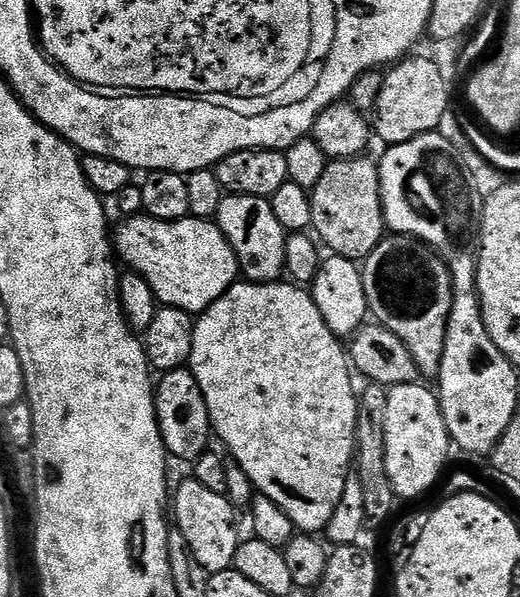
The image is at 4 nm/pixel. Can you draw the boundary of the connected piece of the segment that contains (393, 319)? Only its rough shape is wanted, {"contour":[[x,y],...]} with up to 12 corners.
{"contour":[[387,235],[363,258],[370,316],[436,380],[455,302],[446,263]]}

